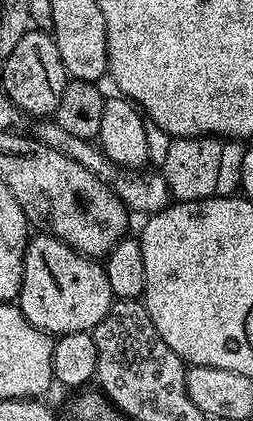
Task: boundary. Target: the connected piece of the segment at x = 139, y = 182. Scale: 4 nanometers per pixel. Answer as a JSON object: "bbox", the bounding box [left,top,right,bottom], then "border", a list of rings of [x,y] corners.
{"bbox":[32,119,172,215],"border":[[[42,119],[35,125],[38,126],[32,130],[32,133],[38,142],[60,151],[60,155],[68,155],[68,159],[76,159],[76,163],[80,163],[80,167],[88,167],[88,171],[92,171],[92,175],[99,177],[125,203],[131,214],[153,215],[171,204],[172,196],[168,183],[165,182],[161,172],[146,173],[147,171],[124,169],[114,161],[109,161],[106,154],[93,140],[85,141],[76,135],[68,135],[68,131],[64,131],[64,127],[60,127],[53,119]]]}

